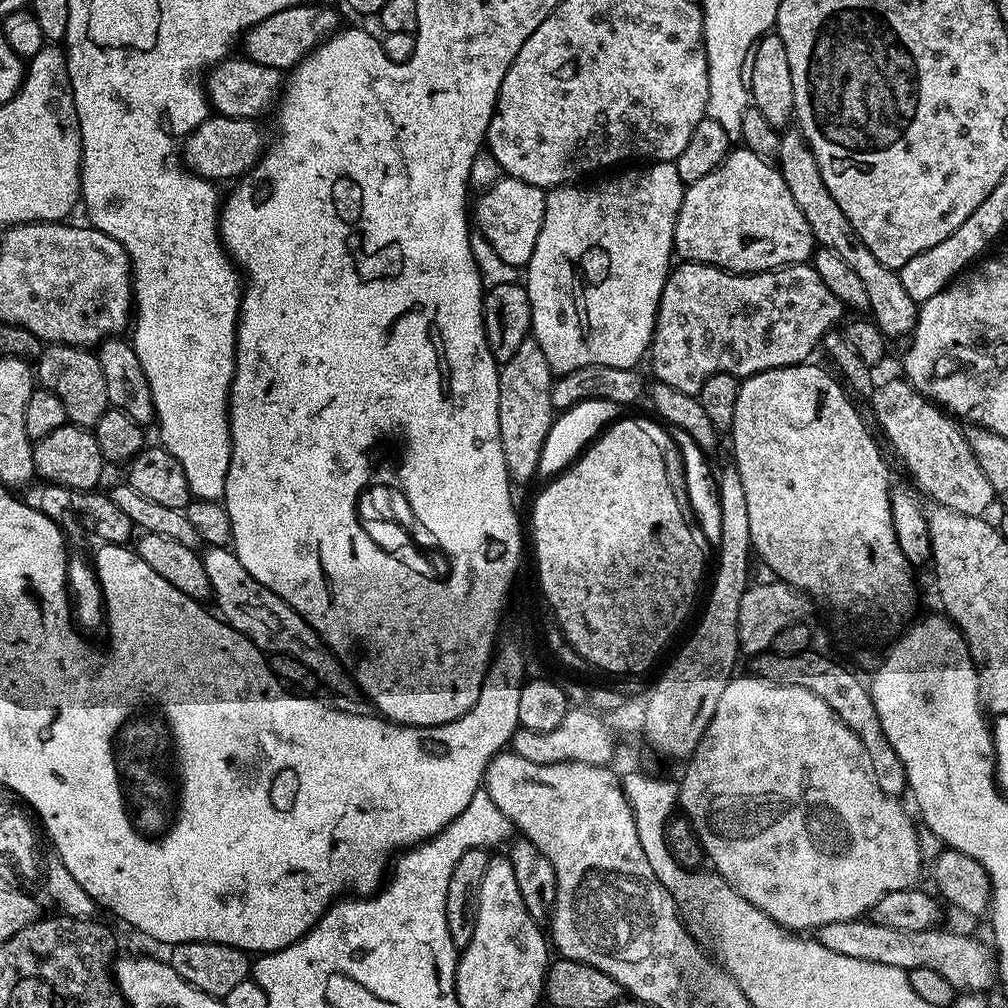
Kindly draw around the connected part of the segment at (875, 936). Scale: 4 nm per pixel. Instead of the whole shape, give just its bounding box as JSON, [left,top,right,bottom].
[818,918,998,993]

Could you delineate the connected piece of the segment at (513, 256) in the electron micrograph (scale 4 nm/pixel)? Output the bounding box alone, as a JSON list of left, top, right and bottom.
[474,175,545,270]

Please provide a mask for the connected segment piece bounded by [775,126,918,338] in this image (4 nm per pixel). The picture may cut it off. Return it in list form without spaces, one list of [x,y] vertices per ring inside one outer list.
[[[792,126],[780,132],[780,145],[775,159],[778,161],[782,178],[795,204],[798,205],[798,210],[802,210],[802,218],[806,218],[810,226],[817,245],[834,250],[838,258],[850,262],[850,267],[857,272],[858,278],[864,283],[871,320],[880,327],[884,336],[907,337],[916,326],[918,301],[910,298],[910,294],[906,294],[899,271],[882,266],[882,262],[878,262],[878,258],[870,254],[866,242],[858,238],[858,230],[850,226],[850,218],[842,214],[838,202],[834,202],[830,190],[826,190],[826,182],[822,182],[822,170],[818,170],[818,162],[814,158],[814,150],[808,144],[807,138],[800,133],[799,127]]]

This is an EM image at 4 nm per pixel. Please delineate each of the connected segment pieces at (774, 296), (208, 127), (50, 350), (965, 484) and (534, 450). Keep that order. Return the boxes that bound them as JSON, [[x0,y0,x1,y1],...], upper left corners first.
[[650,262,846,397],[183,114,266,182],[34,344,110,429],[870,379,994,516],[498,338,554,485]]

